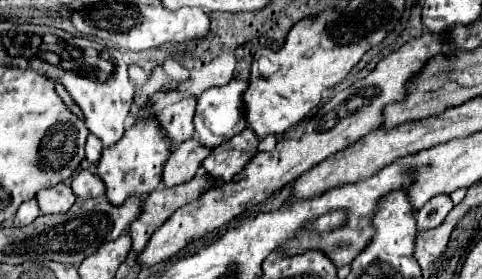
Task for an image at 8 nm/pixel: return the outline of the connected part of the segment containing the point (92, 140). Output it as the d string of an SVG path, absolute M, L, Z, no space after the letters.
M88 135L88 141L86 141L86 159L88 163L98 163L100 155L102 155L102 141L96 137L96 135Z

